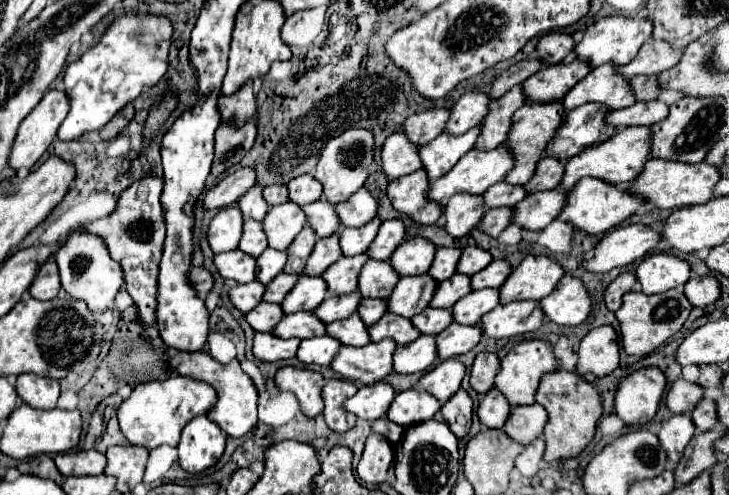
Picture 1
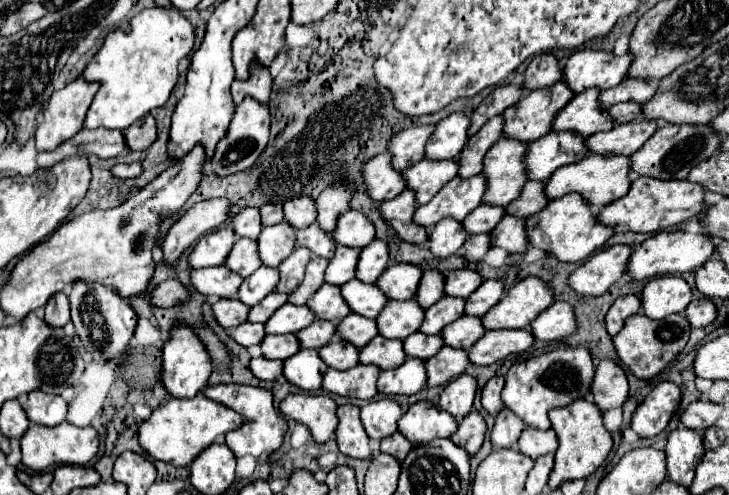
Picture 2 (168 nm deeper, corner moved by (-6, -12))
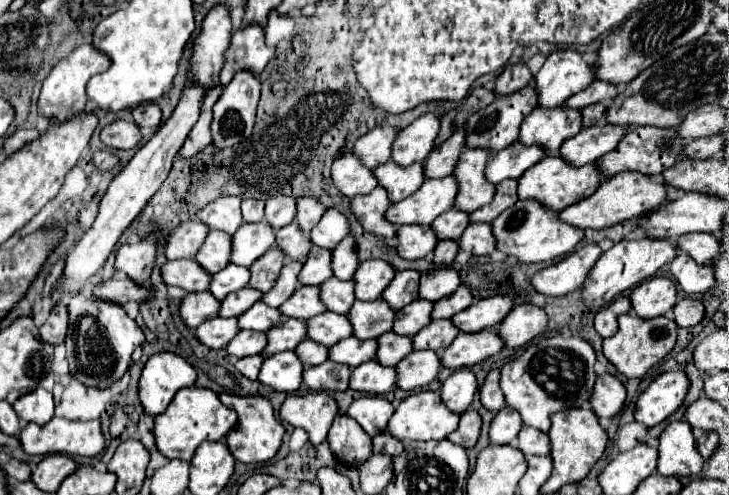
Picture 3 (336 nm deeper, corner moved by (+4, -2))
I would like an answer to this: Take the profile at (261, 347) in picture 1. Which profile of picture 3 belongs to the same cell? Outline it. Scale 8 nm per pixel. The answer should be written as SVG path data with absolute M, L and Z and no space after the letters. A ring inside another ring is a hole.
M246 356L246 358L240 358L236 360L236 368L250 380L256 380L258 374L260 374L260 366L262 366L262 356Z

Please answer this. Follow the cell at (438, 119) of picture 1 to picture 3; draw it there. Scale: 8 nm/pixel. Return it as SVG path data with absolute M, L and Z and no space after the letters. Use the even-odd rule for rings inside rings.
M378 126L358 138L354 152L362 158L362 162L370 168L378 168L380 164L392 158L392 144L400 134L398 128L392 126Z

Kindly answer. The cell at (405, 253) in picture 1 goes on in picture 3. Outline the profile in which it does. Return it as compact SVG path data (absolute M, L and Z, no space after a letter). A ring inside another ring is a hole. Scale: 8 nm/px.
M366 260L360 262L358 270L354 272L356 282L356 298L358 300L376 300L382 296L386 286L394 280L394 268L386 260Z

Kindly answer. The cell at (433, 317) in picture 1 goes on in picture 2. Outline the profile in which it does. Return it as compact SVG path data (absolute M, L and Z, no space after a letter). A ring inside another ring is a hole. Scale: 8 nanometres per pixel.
M414 332L402 344L404 344L404 352L406 352L408 358L428 360L428 358L432 358L442 348L442 336L440 334L426 336L422 332Z

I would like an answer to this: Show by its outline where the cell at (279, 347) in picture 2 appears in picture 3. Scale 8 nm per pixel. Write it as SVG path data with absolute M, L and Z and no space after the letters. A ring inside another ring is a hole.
M240 330L230 344L226 346L230 356L236 358L246 358L246 356L254 356L260 354L266 348L266 334L264 332L256 332L256 330Z

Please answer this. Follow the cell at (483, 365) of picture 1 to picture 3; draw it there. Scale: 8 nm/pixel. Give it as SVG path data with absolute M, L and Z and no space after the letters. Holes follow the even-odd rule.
M490 370L482 388L480 388L480 402L484 408L492 410L492 412L498 412L506 402L504 402L504 394L498 386L498 376L500 372L498 370Z

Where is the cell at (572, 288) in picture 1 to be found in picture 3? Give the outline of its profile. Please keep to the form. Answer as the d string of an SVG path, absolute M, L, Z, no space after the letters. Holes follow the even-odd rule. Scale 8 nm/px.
M520 304L510 310L508 318L504 318L504 322L498 328L498 334L504 338L508 348L516 348L542 334L546 326L548 314L544 312L544 308L534 304Z

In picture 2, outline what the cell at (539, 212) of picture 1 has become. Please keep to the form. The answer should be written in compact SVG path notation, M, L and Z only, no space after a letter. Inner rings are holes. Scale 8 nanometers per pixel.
M504 216L500 224L490 232L490 244L506 250L508 254L524 254L528 250L528 238L524 232L524 220Z

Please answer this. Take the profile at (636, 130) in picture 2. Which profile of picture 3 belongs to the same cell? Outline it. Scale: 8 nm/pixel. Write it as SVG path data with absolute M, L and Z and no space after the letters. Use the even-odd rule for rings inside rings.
M598 124L590 128L582 128L574 138L568 138L560 146L560 156L574 166L584 166L588 162L596 162L610 150L618 146L624 138L626 126L612 126L612 124Z

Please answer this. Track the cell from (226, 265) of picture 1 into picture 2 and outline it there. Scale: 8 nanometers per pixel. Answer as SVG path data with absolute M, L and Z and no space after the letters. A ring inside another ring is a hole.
M214 266L214 268L200 268L190 272L190 284L204 296L218 296L218 298L232 298L242 278L236 276L226 266Z

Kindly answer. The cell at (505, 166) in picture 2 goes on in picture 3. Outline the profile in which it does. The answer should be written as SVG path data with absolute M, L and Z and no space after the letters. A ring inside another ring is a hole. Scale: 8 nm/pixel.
M474 148L462 150L454 170L454 176L458 178L458 198L454 202L454 208L474 212L494 198L496 186L488 182L484 176L488 160L490 152L486 150L474 150Z

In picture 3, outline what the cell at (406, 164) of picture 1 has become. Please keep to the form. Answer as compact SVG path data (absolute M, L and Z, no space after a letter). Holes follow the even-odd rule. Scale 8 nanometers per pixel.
M354 152L342 154L340 158L334 160L332 178L338 190L342 190L342 194L348 198L372 192L378 186L374 170L368 168Z

